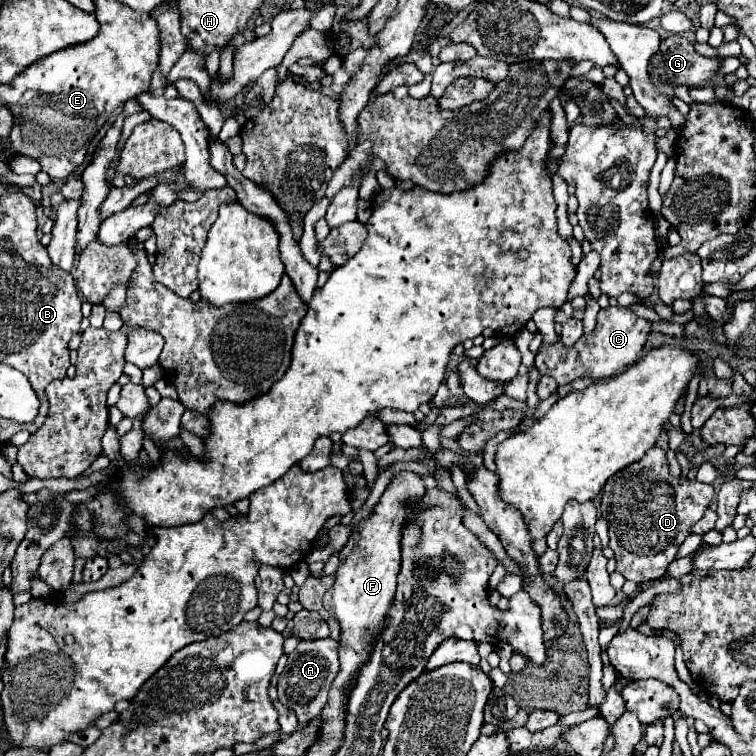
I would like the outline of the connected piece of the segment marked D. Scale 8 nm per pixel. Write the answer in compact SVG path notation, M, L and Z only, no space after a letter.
M654 446L644 458L608 478L600 498L600 514L608 522L610 548L618 562L616 570L636 584L662 578L680 544L690 536L692 526L704 516L714 496L712 484L684 476L672 478L666 452L660 446Z

